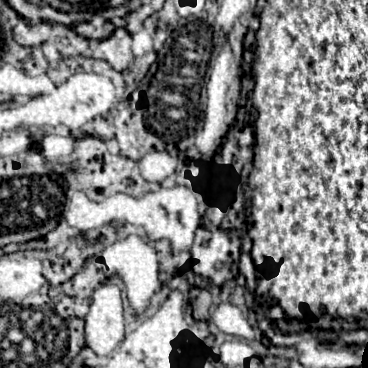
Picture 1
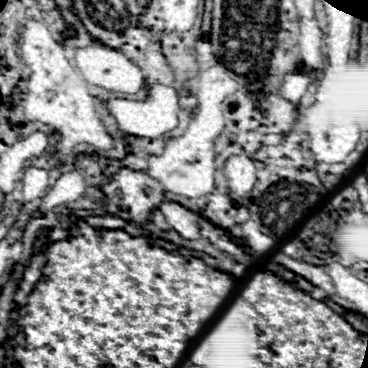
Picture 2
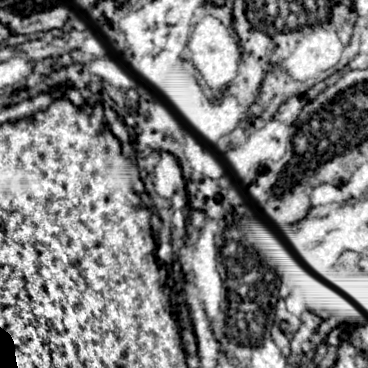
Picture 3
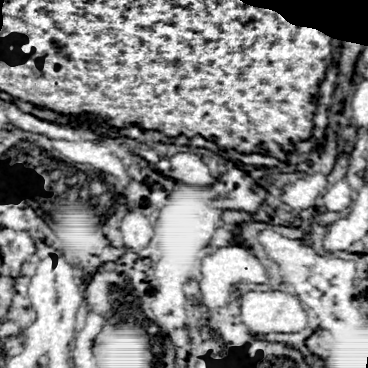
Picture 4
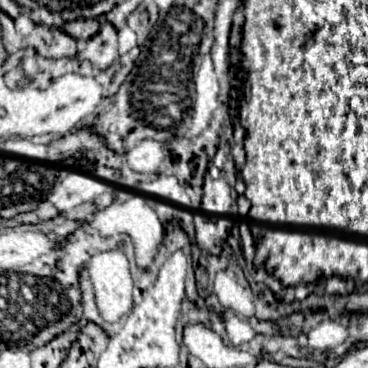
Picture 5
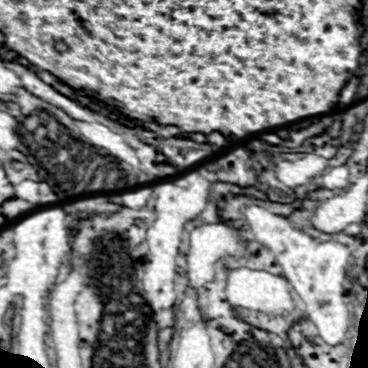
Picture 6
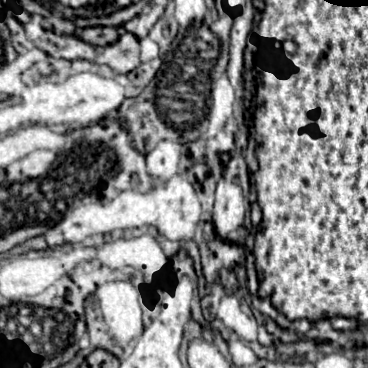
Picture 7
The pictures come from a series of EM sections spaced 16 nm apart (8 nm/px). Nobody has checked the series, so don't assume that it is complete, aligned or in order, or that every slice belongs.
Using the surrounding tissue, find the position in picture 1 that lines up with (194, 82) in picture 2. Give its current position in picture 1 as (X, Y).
(89, 234)

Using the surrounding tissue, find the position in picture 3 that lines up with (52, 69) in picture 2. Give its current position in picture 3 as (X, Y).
(176, 10)

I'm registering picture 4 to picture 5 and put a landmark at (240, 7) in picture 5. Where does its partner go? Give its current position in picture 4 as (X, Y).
(17, 102)

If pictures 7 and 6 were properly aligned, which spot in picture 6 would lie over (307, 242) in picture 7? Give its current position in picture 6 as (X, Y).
(252, 92)

